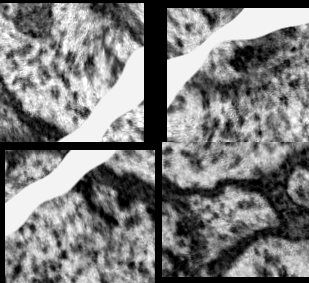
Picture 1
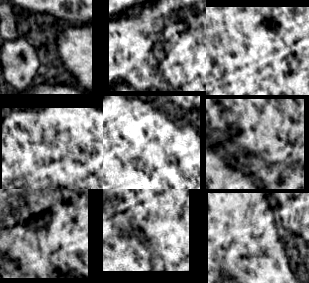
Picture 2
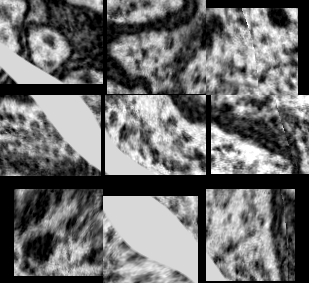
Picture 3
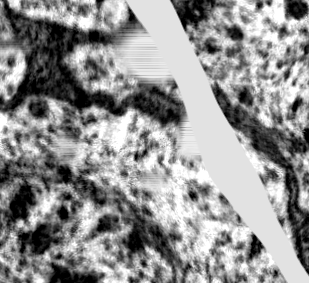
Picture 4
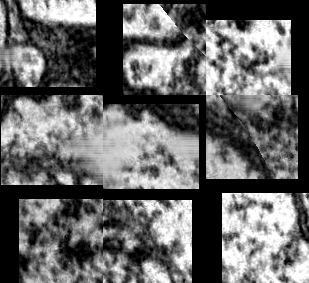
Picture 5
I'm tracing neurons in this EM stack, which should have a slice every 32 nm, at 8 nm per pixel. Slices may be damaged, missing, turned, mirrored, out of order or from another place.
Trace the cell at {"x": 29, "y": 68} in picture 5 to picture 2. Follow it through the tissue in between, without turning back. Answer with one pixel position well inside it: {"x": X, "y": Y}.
{"x": 20, "y": 63}

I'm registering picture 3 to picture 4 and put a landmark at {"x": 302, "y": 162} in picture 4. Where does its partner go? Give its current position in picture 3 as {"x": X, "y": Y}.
{"x": 305, "y": 132}

